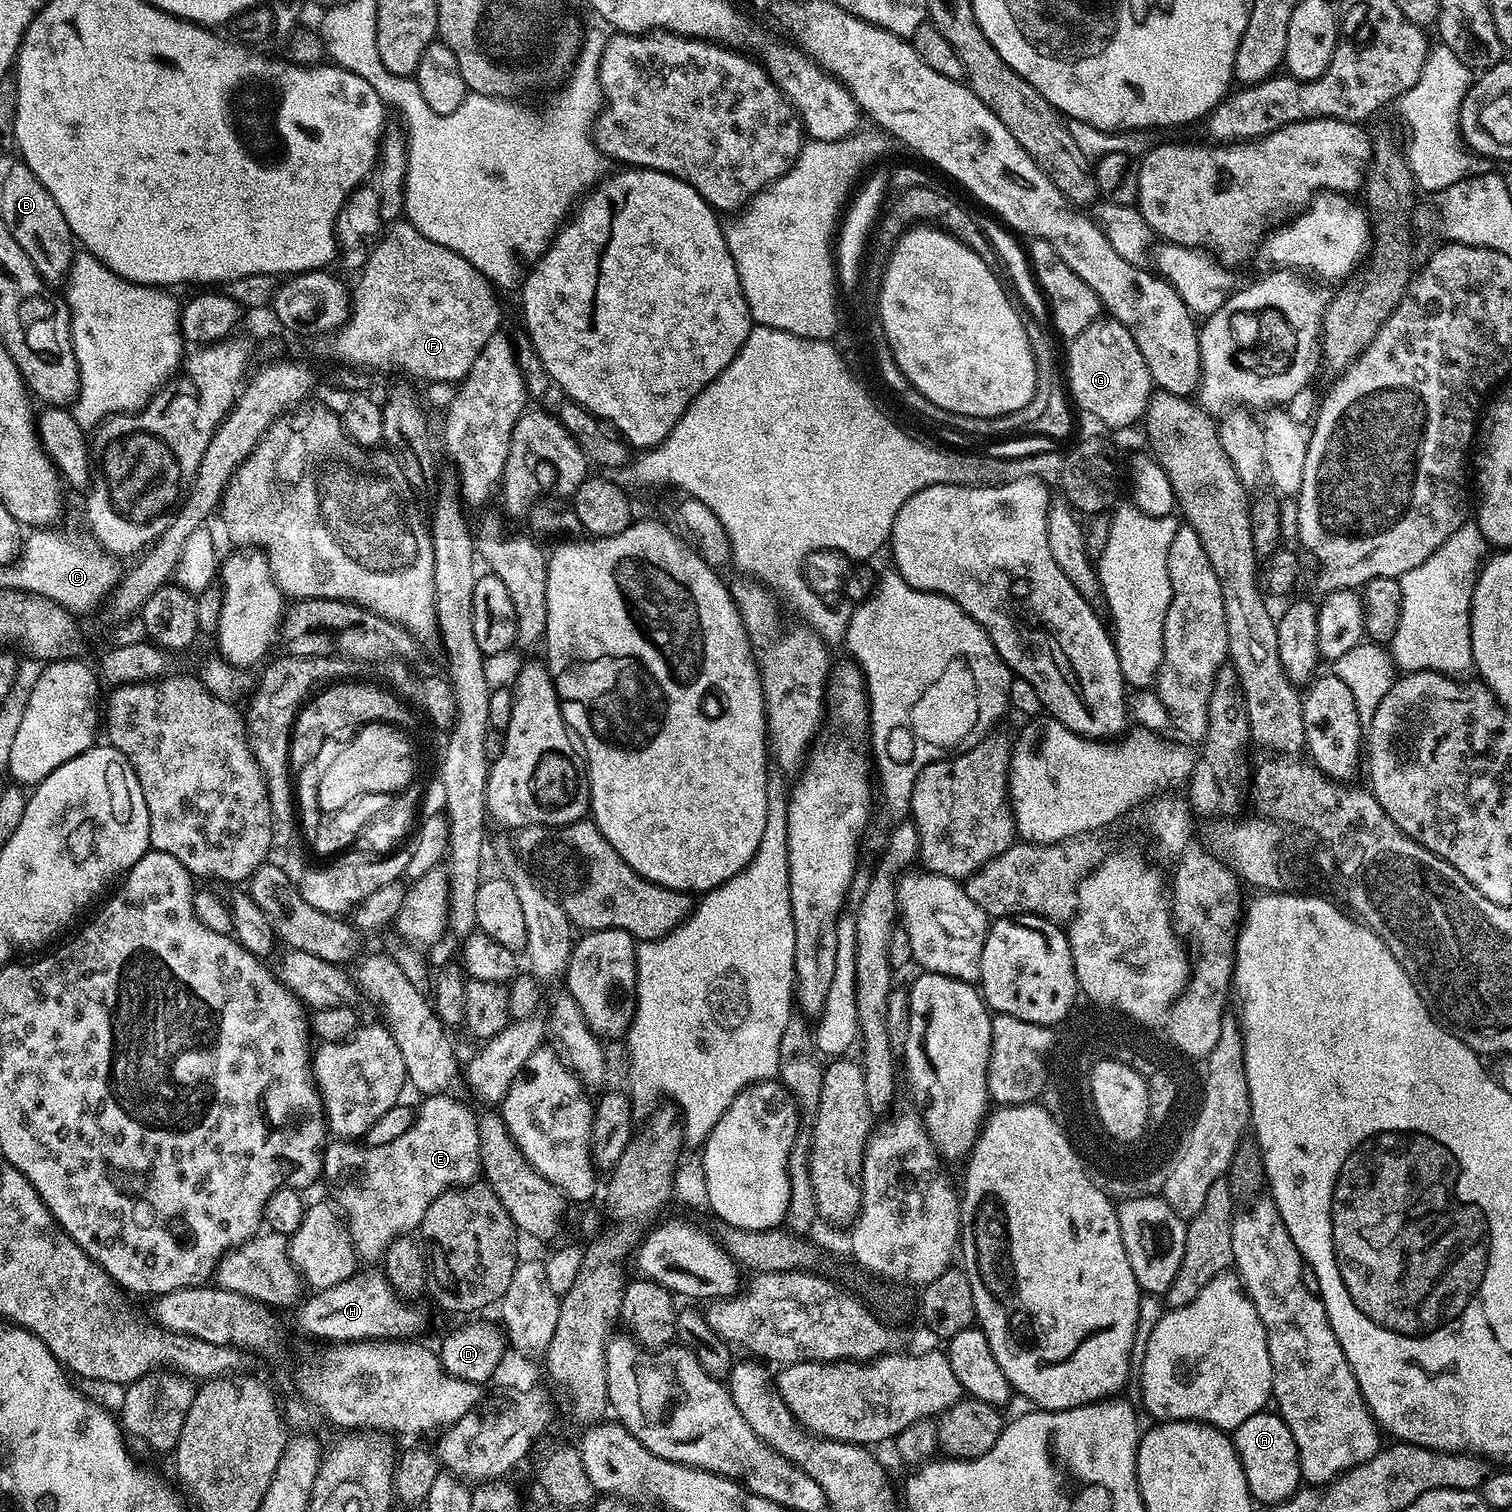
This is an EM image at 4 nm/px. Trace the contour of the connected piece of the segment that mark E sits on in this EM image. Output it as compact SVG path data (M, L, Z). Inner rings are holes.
M432 1094L425 1100L428 1101L418 1108L418 1115L413 1119L410 1130L402 1134L402 1138L394 1138L394 1142L386 1142L382 1146L336 1138L323 1151L323 1175L336 1176L340 1183L338 1208L348 1229L348 1236L352 1239L352 1246L361 1261L379 1261L390 1242L419 1229L422 1214L426 1214L426 1206L430 1206L434 1198L450 1188L473 1183L481 1175L478 1138L480 1122L477 1113L472 1113L462 1101L455 1100L452 1094Z

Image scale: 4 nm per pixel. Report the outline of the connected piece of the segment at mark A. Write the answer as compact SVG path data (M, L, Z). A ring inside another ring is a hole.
M1275 1411L1255 1412L1253 1416L1246 1418L1246 1422L1242 1422L1242 1426L1234 1429L1231 1438L1242 1462L1246 1486L1253 1501L1260 1503L1261 1500L1265 1506L1281 1504L1301 1487L1300 1459L1294 1434L1290 1434L1290 1426L1286 1426L1286 1422Z

